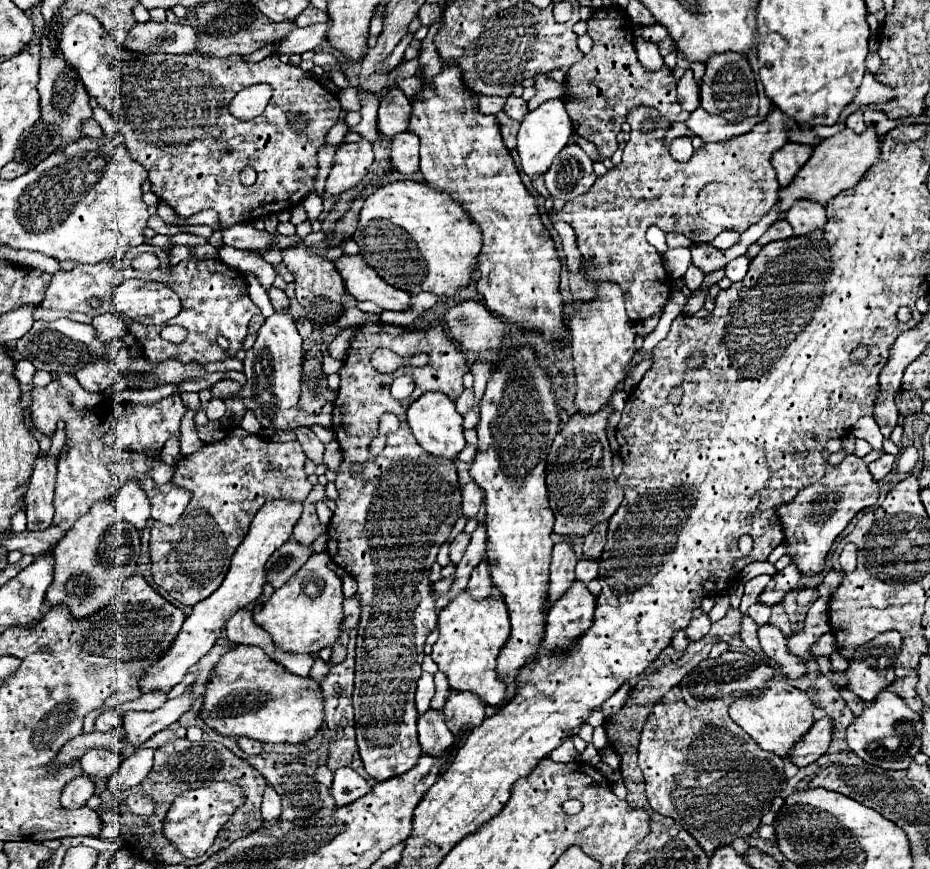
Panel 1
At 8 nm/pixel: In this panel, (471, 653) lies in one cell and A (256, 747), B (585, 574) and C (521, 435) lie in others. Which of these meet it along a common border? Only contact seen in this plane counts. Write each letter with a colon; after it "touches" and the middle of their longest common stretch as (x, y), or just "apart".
A: apart
B: apart
C: touches (503, 644)

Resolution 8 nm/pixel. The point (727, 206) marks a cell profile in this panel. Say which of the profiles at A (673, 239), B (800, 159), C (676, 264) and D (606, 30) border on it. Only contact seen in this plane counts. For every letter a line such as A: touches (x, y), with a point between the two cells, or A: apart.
A: touches (683, 233)
B: touches (773, 166)
C: touches (666, 268)
D: touches (637, 108)

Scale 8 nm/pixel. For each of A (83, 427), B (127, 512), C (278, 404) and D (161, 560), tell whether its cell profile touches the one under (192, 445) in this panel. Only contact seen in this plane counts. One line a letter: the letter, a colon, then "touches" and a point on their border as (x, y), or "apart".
A: touches (180, 422)
B: apart
C: apart
D: touches (193, 452)

